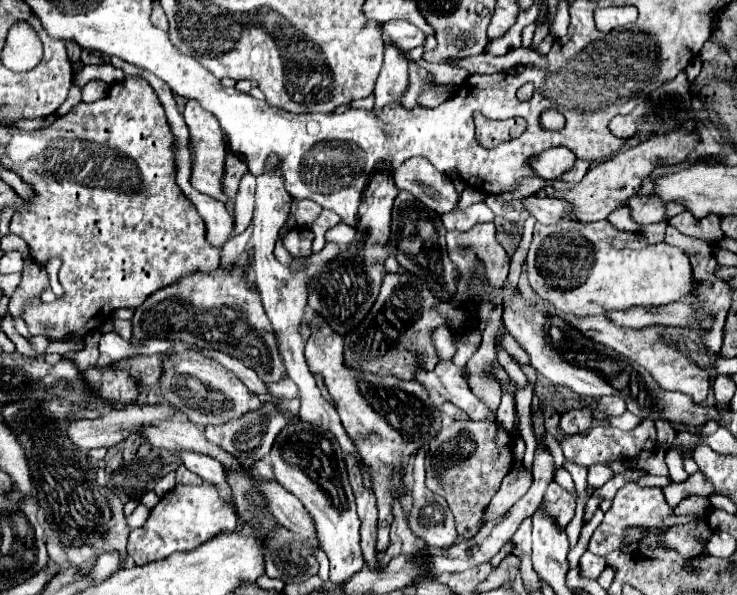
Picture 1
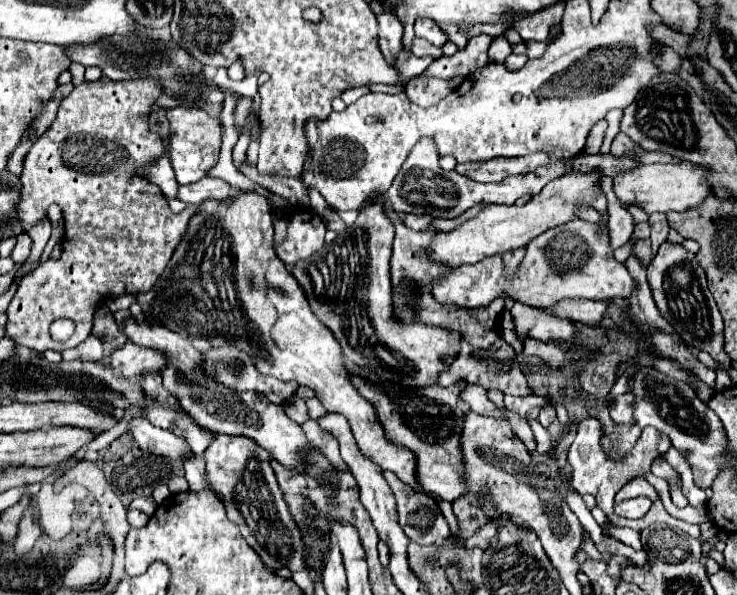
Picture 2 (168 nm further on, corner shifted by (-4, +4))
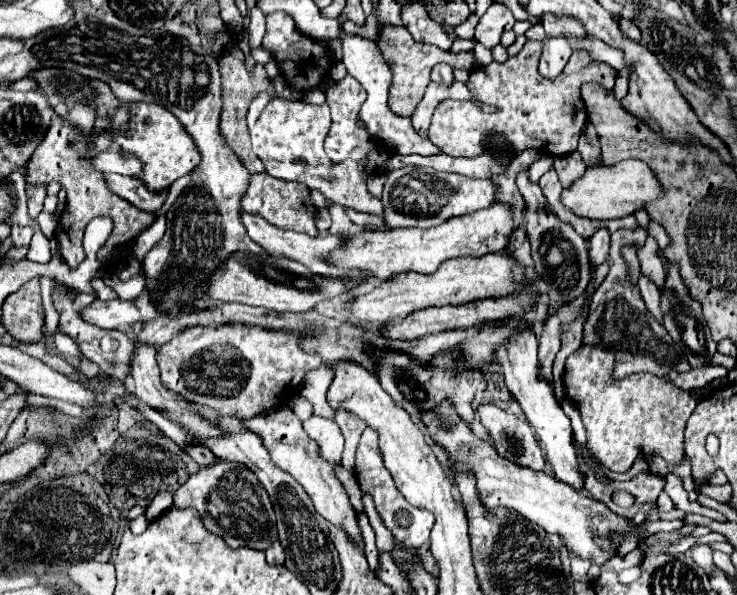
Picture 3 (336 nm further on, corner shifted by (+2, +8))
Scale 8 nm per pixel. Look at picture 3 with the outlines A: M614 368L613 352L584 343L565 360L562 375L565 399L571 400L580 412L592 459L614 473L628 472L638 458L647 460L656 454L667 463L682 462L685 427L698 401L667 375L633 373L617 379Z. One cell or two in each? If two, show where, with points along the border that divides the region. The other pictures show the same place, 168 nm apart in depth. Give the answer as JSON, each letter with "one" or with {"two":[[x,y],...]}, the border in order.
{"A":"one"}

